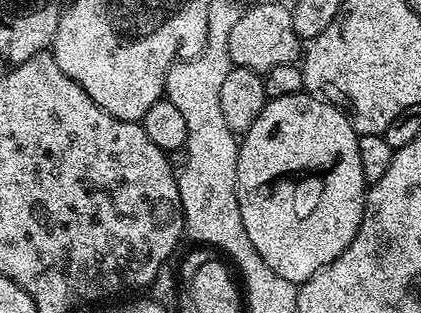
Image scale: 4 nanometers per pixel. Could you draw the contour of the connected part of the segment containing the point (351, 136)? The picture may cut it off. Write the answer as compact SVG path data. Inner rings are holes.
M307 91L269 99L264 103L262 115L258 115L258 119L254 119L254 123L242 134L242 140L239 142L240 150L236 160L236 198L238 207L242 211L242 227L246 227L246 235L250 235L250 243L254 247L254 251L258 251L258 255L262 255L266 267L270 267L270 271L282 275L282 279L290 279L297 283L309 281L317 271L326 268L330 262L338 259L338 255L342 255L342 251L346 251L346 247L350 247L354 235L360 229L364 214L366 182L362 175L362 159L358 159L360 137L351 123L349 114L343 108L335 109L331 104L335 105L331 100Z

